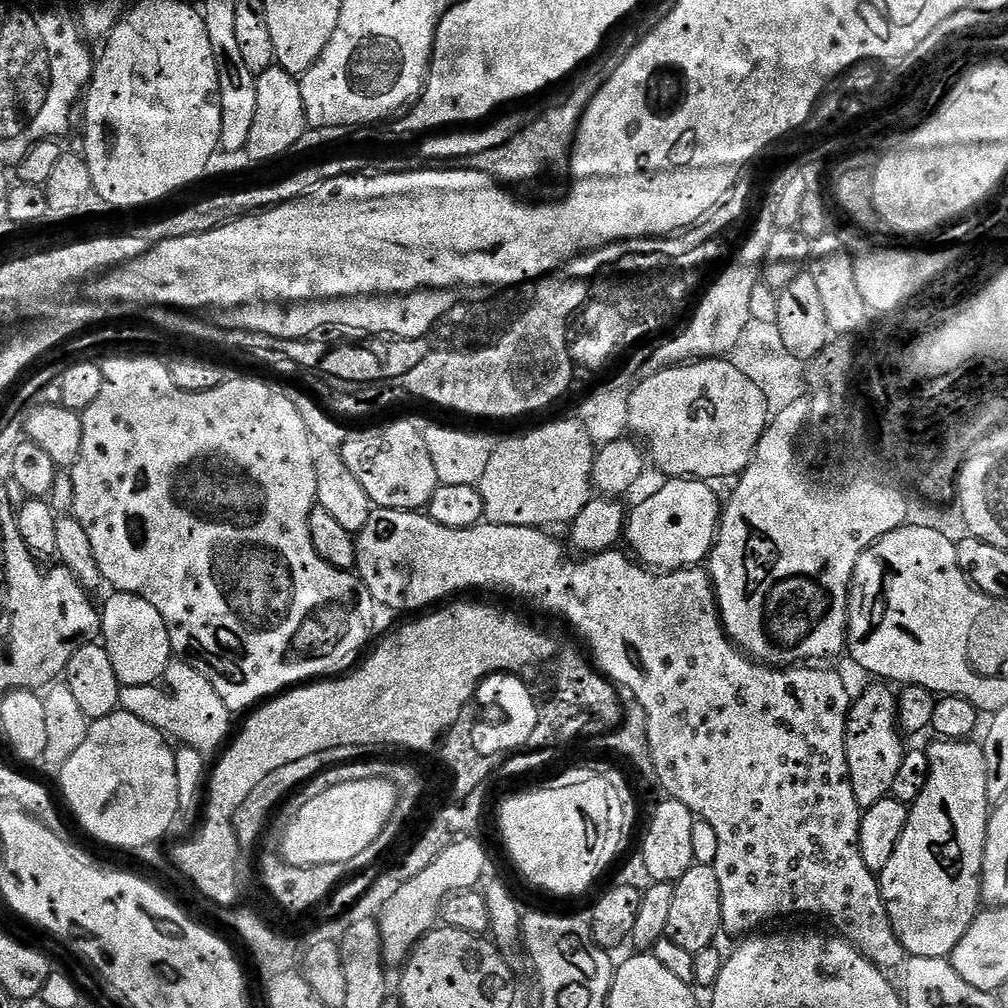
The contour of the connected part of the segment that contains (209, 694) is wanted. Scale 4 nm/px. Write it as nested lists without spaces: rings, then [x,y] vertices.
[[[176,658],[168,665],[163,683],[168,684],[172,692],[163,692],[156,684],[121,687],[119,711],[134,714],[134,718],[142,718],[142,722],[154,726],[173,741],[180,740],[176,742],[183,747],[193,748],[205,754],[211,754],[215,748],[223,749],[233,731],[234,714],[228,709],[226,702],[218,698],[218,690],[214,690],[210,681],[202,678],[202,674],[198,674],[192,664]]]

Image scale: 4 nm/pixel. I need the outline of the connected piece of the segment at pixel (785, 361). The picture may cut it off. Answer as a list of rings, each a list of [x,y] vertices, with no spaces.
[[[752,318],[742,330],[728,359],[732,366],[737,367],[742,374],[750,378],[759,388],[762,388],[764,397],[767,398],[769,407],[775,411],[790,406],[791,403],[801,400],[806,393],[805,363],[790,355],[783,345],[782,334],[779,333],[776,323],[761,322]]]

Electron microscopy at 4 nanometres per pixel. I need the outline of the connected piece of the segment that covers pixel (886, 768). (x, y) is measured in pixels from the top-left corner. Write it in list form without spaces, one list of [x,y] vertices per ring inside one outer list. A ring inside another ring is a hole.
[[[872,682],[861,696],[857,695],[848,712],[846,726],[846,758],[850,766],[850,782],[854,786],[854,798],[861,810],[874,806],[874,802],[883,800],[889,795],[894,784],[894,777],[898,774],[898,766],[902,766],[902,758],[906,751],[906,743],[900,737],[902,728],[897,719],[897,693],[884,682]]]

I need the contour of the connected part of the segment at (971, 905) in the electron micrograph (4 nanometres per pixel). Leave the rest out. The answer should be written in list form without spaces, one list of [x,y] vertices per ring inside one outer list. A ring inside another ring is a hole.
[[[945,740],[935,741],[937,744],[927,745],[928,753],[928,777],[926,786],[922,786],[922,794],[908,809],[908,821],[906,830],[902,830],[902,838],[898,838],[898,846],[894,846],[894,854],[890,862],[878,873],[880,893],[884,899],[886,910],[890,914],[890,922],[894,926],[894,934],[898,934],[898,942],[902,942],[905,953],[908,956],[918,958],[948,958],[951,957],[954,946],[962,940],[962,934],[970,930],[977,912],[982,908],[980,894],[980,879],[982,878],[982,858],[986,850],[986,834],[988,833],[988,817],[990,815],[990,801],[986,794],[986,758],[983,747],[979,743],[972,744],[968,740]]]

